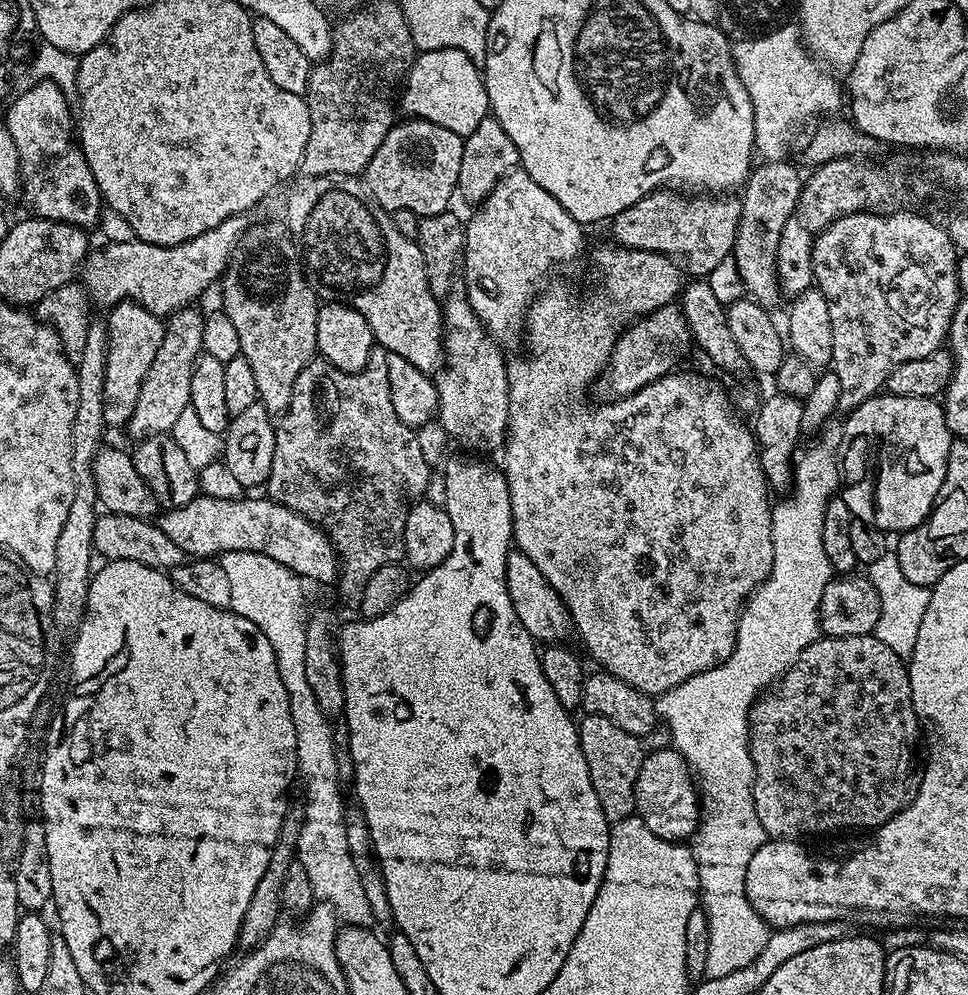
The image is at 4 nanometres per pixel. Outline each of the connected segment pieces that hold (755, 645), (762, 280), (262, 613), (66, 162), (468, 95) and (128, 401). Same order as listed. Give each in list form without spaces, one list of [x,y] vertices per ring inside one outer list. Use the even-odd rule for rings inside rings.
[[[830,420],[819,433],[818,439],[820,441],[804,457],[801,455],[795,461],[792,487],[785,495],[789,496],[773,507],[774,566],[767,580],[748,597],[740,614],[732,656],[717,668],[686,678],[686,682],[674,686],[655,701],[659,719],[672,735],[671,747],[682,754],[688,767],[699,777],[702,819],[696,835],[691,837],[690,847],[700,879],[702,911],[708,919],[710,950],[706,950],[704,971],[707,978],[722,978],[725,974],[734,974],[734,970],[742,970],[744,966],[753,964],[758,954],[762,954],[770,935],[770,925],[756,913],[754,906],[750,906],[750,898],[746,898],[746,866],[750,866],[750,858],[754,858],[754,854],[766,843],[764,827],[762,822],[758,822],[758,810],[754,810],[752,787],[756,781],[756,764],[752,761],[748,716],[762,693],[771,689],[800,657],[802,650],[806,650],[806,646],[810,646],[821,635],[820,603],[823,591],[834,579],[830,558],[826,558],[826,550],[822,550],[822,518],[826,518],[826,508],[842,484],[840,450],[844,442],[844,420]]]
[[[765,160],[753,167],[742,185],[744,196],[739,197],[741,216],[731,259],[736,260],[736,272],[748,291],[745,293],[769,310],[775,309],[775,304],[782,300],[776,282],[778,238],[782,238],[782,226],[786,226],[786,222],[796,216],[804,181],[805,177],[800,176],[792,162]]]
[[[225,552],[218,563],[222,570],[226,570],[230,590],[228,607],[242,614],[242,618],[250,618],[250,622],[266,634],[278,662],[278,678],[282,686],[286,686],[290,718],[294,722],[296,767],[299,779],[304,779],[305,804],[296,860],[306,870],[312,895],[317,901],[330,905],[353,925],[371,925],[370,905],[366,902],[362,880],[354,868],[349,843],[346,842],[346,805],[340,801],[342,781],[338,774],[341,761],[336,757],[336,744],[332,741],[332,728],[328,725],[331,723],[318,706],[314,690],[310,690],[310,682],[306,682],[306,616],[300,613],[304,608],[304,596],[300,593],[301,577],[282,566],[282,562],[274,562],[274,558],[257,552]]]
[[[37,79],[36,85],[33,88],[28,88],[12,105],[8,108],[8,118],[6,118],[6,125],[10,134],[12,135],[12,141],[16,147],[16,159],[20,162],[20,192],[22,197],[24,196],[24,204],[29,208],[33,217],[42,220],[57,220],[58,222],[66,222],[67,224],[74,224],[77,228],[85,230],[91,229],[99,221],[100,213],[102,211],[102,197],[98,190],[98,182],[94,182],[94,174],[90,170],[90,166],[86,162],[84,157],[84,149],[80,147],[79,143],[74,139],[74,120],[70,118],[70,112],[68,110],[68,104],[66,101],[66,93],[57,86],[52,80]]]
[[[458,49],[421,51],[402,85],[403,96],[405,117],[446,126],[463,137],[474,134],[478,122],[490,114],[482,68]]]
[[[123,300],[121,304],[112,305],[107,316],[108,353],[104,379],[104,423],[108,426],[124,426],[134,414],[134,406],[138,404],[138,390],[142,390],[146,370],[150,370],[150,362],[154,362],[154,354],[158,354],[158,346],[162,346],[165,321],[150,314],[150,310],[138,306],[133,300]]]

